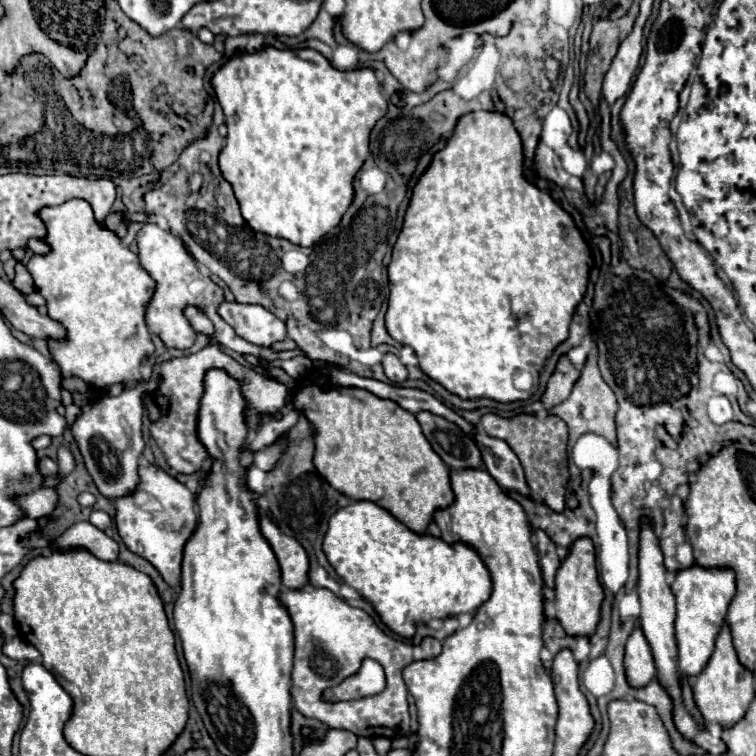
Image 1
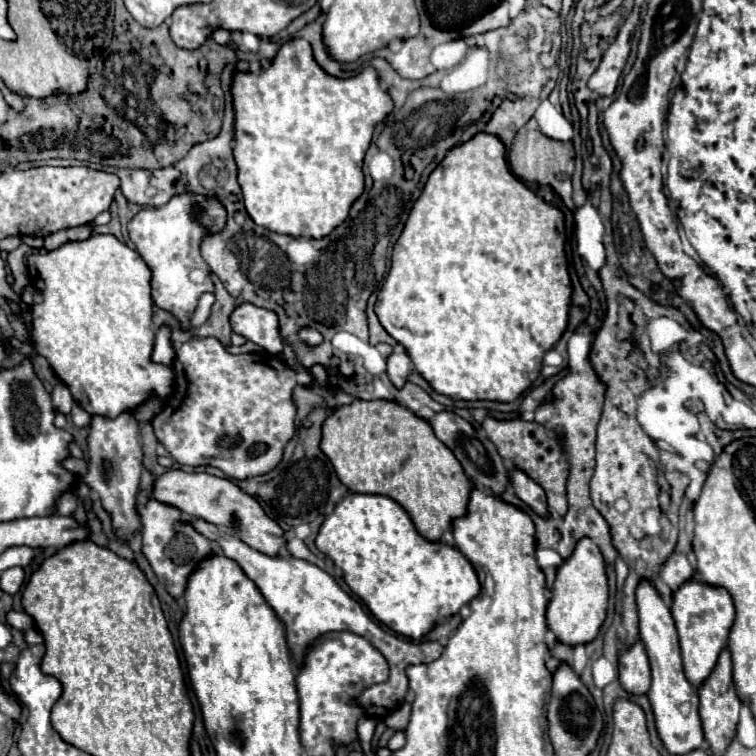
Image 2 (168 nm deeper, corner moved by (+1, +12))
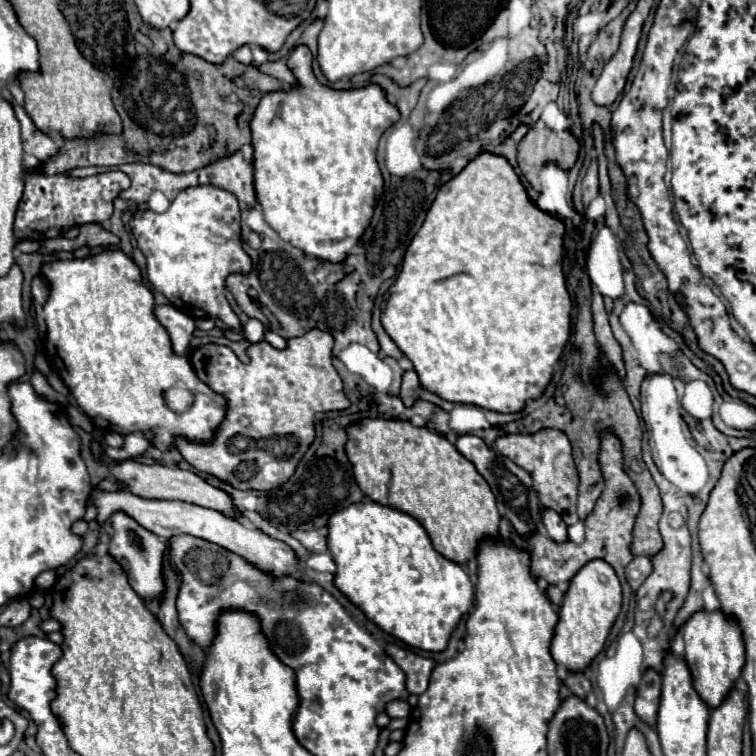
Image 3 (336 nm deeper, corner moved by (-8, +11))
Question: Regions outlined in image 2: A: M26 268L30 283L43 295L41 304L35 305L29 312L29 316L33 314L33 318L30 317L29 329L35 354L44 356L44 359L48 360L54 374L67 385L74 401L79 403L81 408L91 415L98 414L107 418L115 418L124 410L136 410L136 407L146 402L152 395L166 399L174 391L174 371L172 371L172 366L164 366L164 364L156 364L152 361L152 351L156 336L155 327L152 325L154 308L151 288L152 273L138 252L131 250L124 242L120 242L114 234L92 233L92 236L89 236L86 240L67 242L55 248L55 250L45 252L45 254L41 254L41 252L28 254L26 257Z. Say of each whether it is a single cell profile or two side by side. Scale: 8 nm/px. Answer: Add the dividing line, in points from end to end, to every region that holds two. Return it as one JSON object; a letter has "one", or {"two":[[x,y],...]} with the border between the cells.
{"A":"one"}

